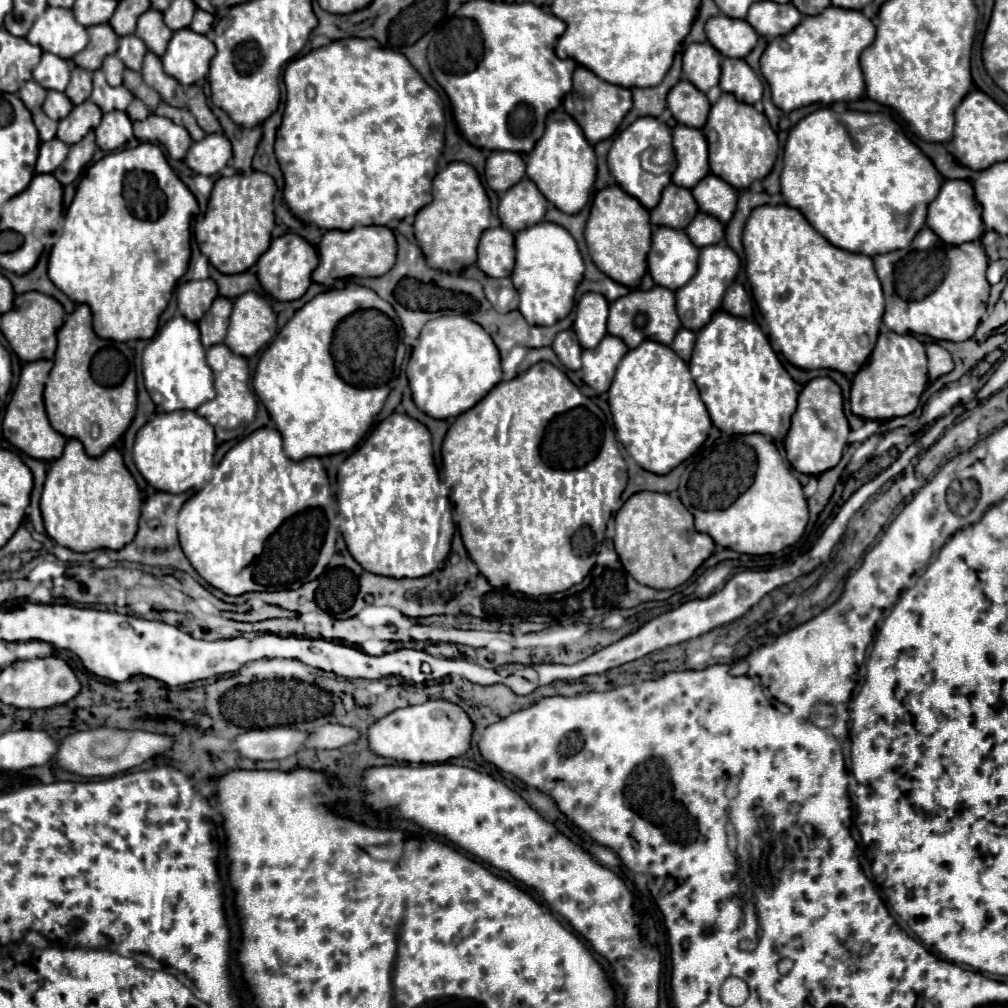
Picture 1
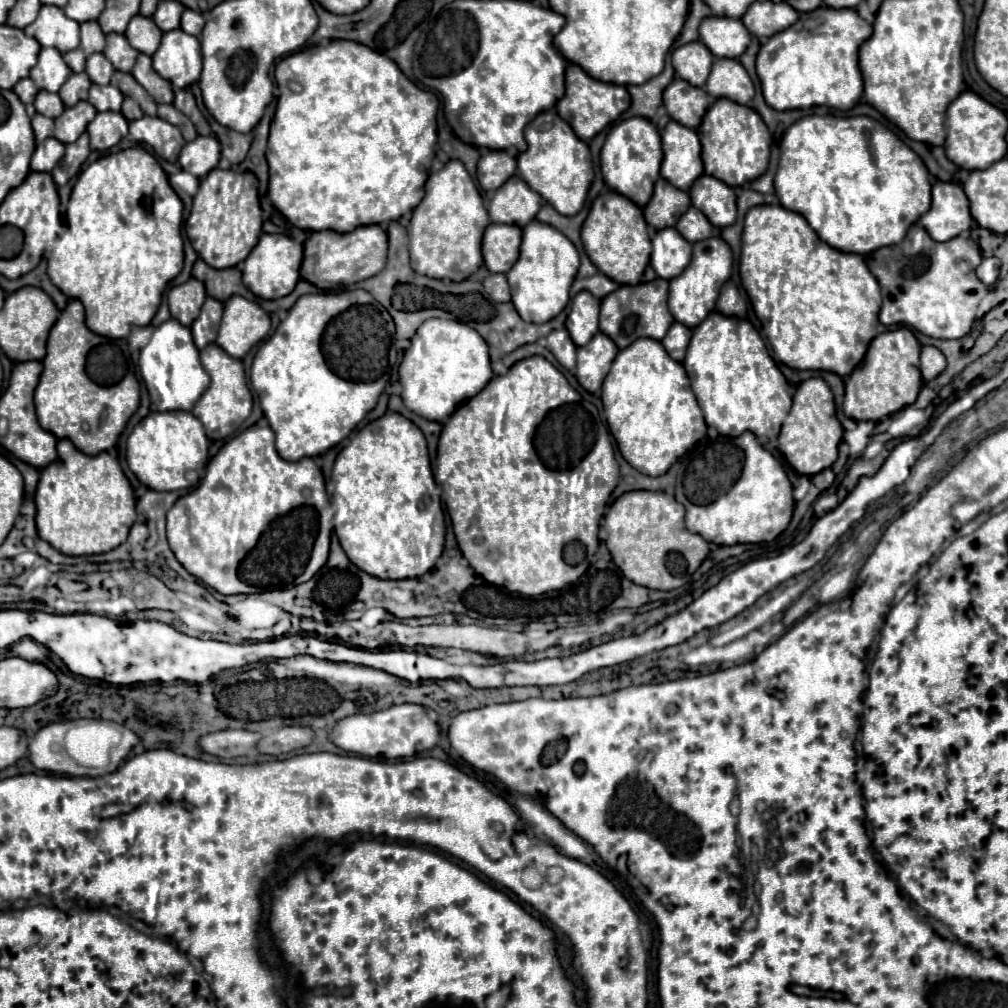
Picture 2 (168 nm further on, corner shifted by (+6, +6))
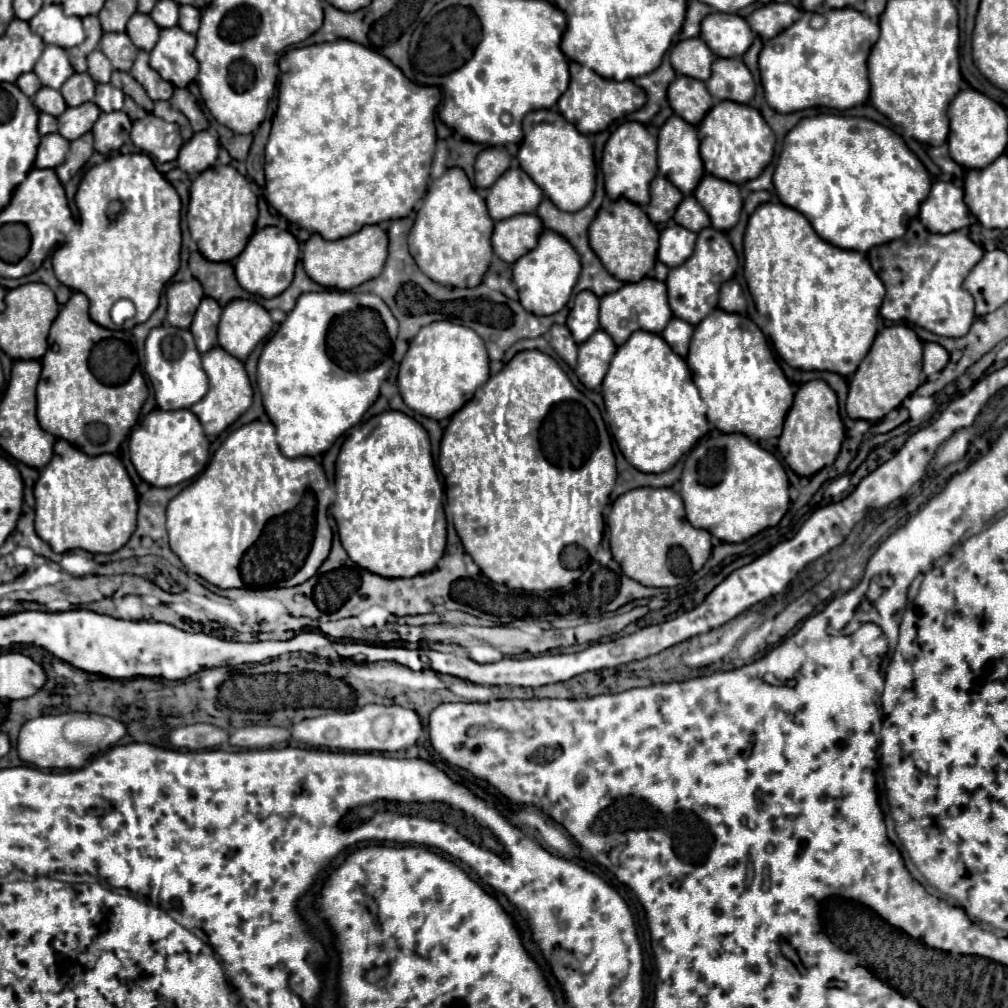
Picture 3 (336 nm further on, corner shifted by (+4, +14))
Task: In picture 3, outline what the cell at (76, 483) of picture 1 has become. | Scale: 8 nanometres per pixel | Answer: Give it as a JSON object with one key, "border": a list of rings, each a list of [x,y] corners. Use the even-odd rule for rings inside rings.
{"border":[[[58,440],[52,462],[40,470],[34,498],[36,532],[58,554],[76,548],[92,554],[112,554],[136,530],[136,490],[126,468],[112,454],[88,458],[88,454],[76,450],[72,444]]]}

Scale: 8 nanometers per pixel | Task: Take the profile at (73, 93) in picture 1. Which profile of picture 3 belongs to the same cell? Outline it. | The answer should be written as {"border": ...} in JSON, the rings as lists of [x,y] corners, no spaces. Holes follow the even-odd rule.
{"border":[[[72,74],[72,78],[68,78],[68,82],[60,88],[60,94],[68,106],[80,106],[94,100],[94,88],[96,84],[88,74]]]}

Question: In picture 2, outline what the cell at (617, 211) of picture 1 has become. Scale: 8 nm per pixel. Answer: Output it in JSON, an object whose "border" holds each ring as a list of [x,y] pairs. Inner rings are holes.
{"border":[[[606,190],[596,196],[590,206],[588,218],[582,226],[582,242],[592,264],[618,284],[640,284],[644,268],[648,266],[652,244],[648,236],[646,220],[642,218],[642,208],[630,198]]]}

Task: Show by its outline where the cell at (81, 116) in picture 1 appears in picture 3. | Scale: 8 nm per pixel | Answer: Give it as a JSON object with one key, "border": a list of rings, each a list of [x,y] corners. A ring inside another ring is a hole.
{"border":[[[86,102],[78,108],[66,108],[64,114],[60,114],[58,118],[58,126],[60,126],[60,134],[66,138],[66,140],[76,140],[80,138],[82,134],[90,132],[94,122],[98,120],[100,116],[100,108],[92,102]]]}

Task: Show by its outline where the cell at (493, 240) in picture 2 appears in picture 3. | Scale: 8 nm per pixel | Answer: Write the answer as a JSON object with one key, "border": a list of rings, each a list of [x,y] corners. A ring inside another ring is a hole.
{"border":[[[516,214],[516,218],[504,218],[504,222],[496,222],[494,226],[494,254],[512,264],[520,256],[528,254],[528,250],[536,248],[542,230],[544,224],[536,214]]]}

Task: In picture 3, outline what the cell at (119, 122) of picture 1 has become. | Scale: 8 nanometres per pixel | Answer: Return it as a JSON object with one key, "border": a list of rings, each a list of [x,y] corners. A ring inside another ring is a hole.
{"border":[[[102,112],[92,128],[94,150],[98,150],[100,154],[118,150],[130,138],[130,130],[132,122],[124,112]]]}

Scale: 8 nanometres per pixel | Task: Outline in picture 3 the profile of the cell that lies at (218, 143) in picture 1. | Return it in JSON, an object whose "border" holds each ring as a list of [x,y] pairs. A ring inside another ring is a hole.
{"border":[[[208,130],[198,132],[180,148],[176,164],[186,174],[200,174],[208,166],[216,164],[218,148],[218,140]]]}

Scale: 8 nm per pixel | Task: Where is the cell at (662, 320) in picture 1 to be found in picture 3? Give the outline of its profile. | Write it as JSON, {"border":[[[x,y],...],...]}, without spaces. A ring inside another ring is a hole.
{"border":[[[644,278],[634,284],[624,284],[620,290],[606,294],[600,300],[600,328],[612,336],[616,346],[622,346],[628,340],[628,336],[636,330],[662,334],[670,318],[672,318],[672,310],[668,306],[666,284],[654,278]]]}

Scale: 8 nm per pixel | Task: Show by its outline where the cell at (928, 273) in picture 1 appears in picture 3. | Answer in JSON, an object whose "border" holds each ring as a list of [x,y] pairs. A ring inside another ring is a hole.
{"border":[[[912,220],[904,238],[896,242],[888,242],[884,246],[876,246],[868,252],[868,260],[874,272],[886,286],[886,296],[880,308],[880,314],[892,322],[910,322],[924,330],[930,330],[938,336],[960,338],[964,336],[974,322],[974,298],[962,288],[962,280],[976,266],[976,262],[984,256],[984,250],[970,240],[966,230],[958,230],[956,234],[930,234],[920,226],[920,220]]]}

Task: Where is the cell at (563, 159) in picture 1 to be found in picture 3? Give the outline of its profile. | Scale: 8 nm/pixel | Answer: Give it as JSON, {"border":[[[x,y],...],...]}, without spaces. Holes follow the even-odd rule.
{"border":[[[536,110],[524,118],[522,126],[524,142],[518,152],[520,168],[560,210],[582,210],[592,200],[596,188],[596,164],[590,140],[556,110]]]}

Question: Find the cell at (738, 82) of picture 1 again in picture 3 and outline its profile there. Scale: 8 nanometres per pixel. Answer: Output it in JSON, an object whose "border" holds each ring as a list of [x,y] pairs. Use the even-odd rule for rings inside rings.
{"border":[[[716,58],[712,64],[712,78],[706,82],[708,92],[718,100],[732,100],[748,104],[754,98],[754,78],[742,58]]]}

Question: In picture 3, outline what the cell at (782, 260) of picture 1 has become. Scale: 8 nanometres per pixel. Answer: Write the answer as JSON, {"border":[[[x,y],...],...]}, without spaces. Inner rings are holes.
{"border":[[[766,202],[748,220],[744,234],[744,276],[756,309],[750,319],[786,364],[798,370],[828,370],[844,378],[856,372],[878,333],[878,312],[884,300],[884,284],[872,270],[866,254],[840,250],[824,242],[800,212],[784,204]]]}

